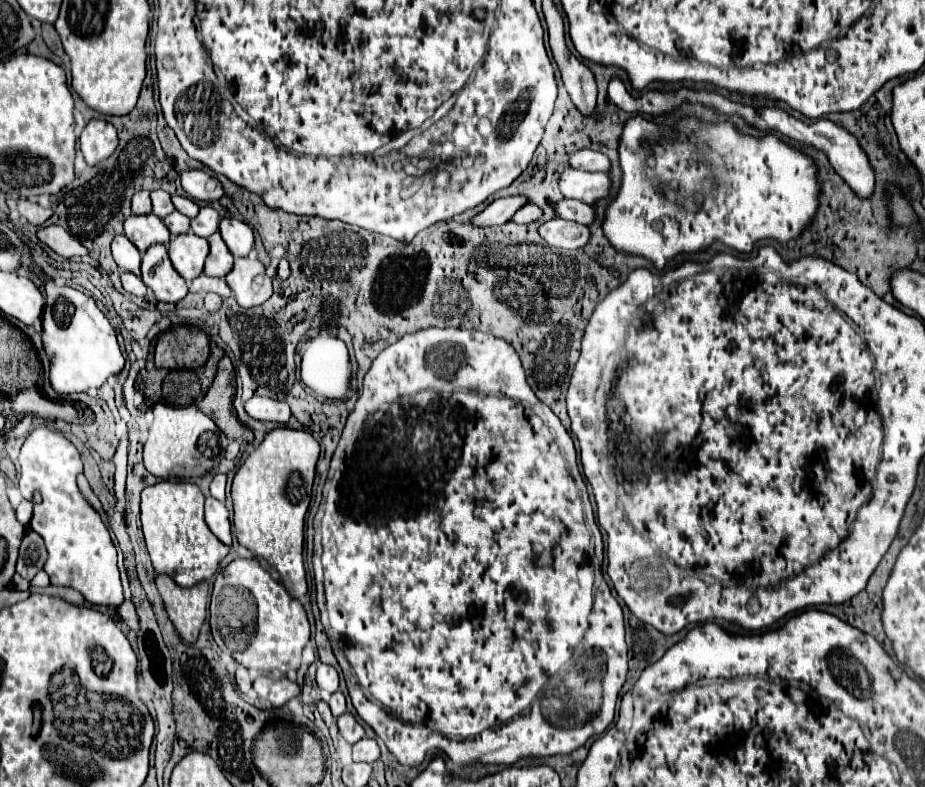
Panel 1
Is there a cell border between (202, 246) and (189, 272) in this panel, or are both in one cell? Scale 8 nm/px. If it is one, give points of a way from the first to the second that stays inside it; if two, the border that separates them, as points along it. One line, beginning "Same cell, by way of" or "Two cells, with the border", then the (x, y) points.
Same cell, by way of (187, 270)

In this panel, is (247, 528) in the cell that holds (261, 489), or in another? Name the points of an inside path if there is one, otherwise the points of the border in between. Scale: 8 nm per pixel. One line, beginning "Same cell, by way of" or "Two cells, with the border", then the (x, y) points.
Same cell, by way of (245, 521)

